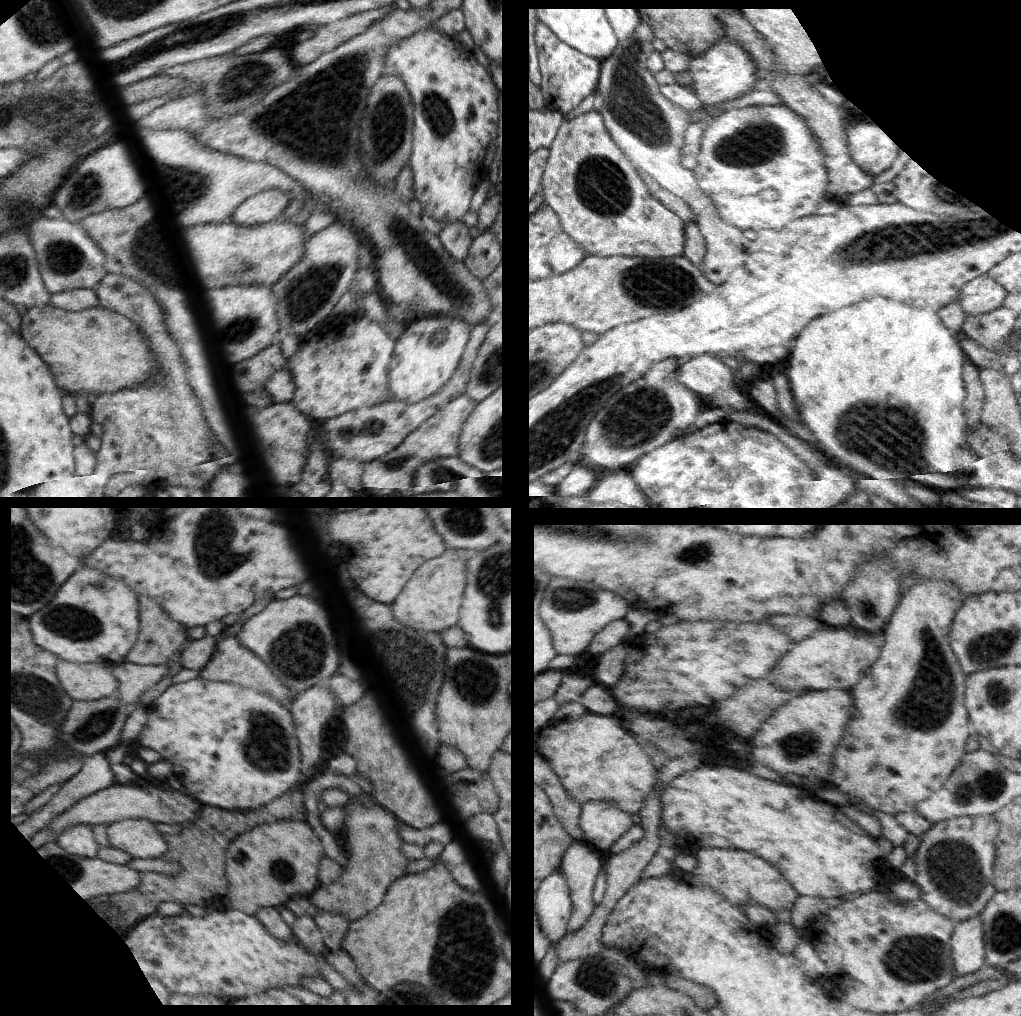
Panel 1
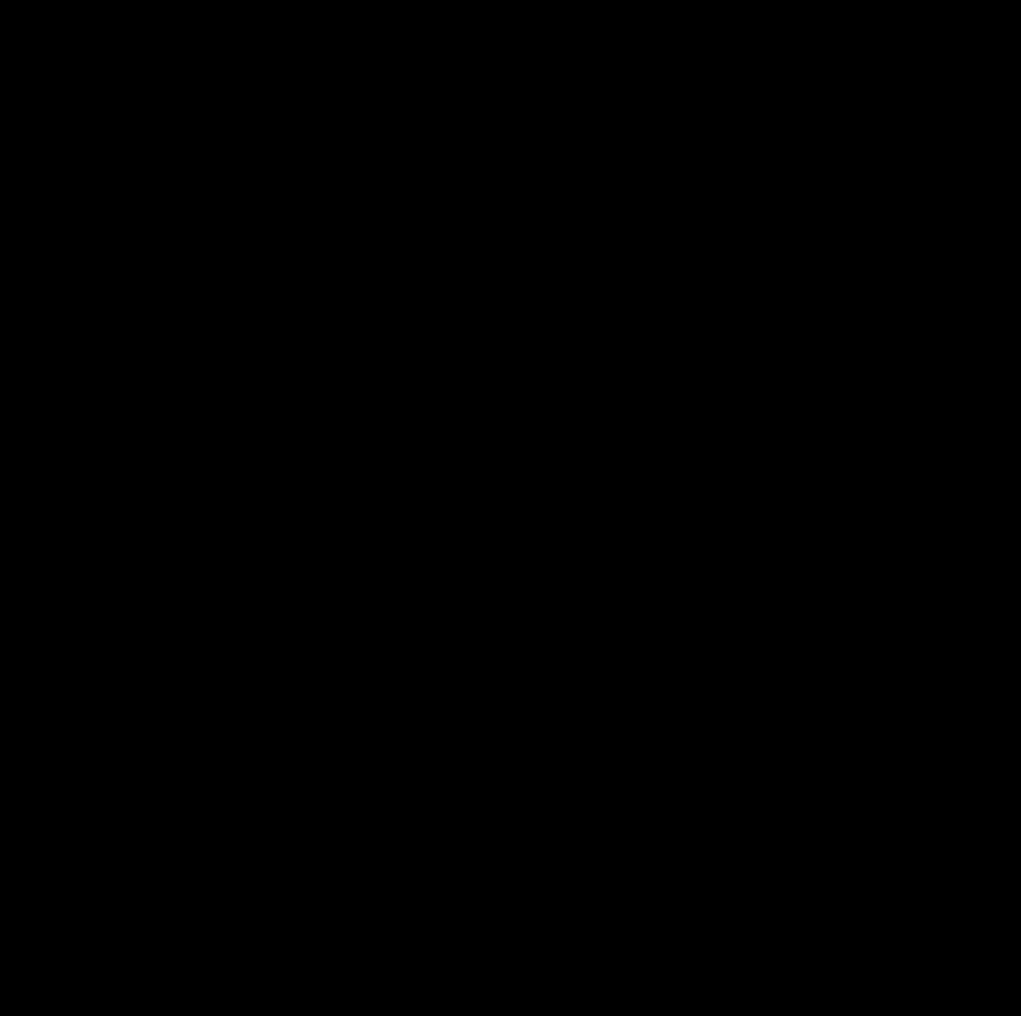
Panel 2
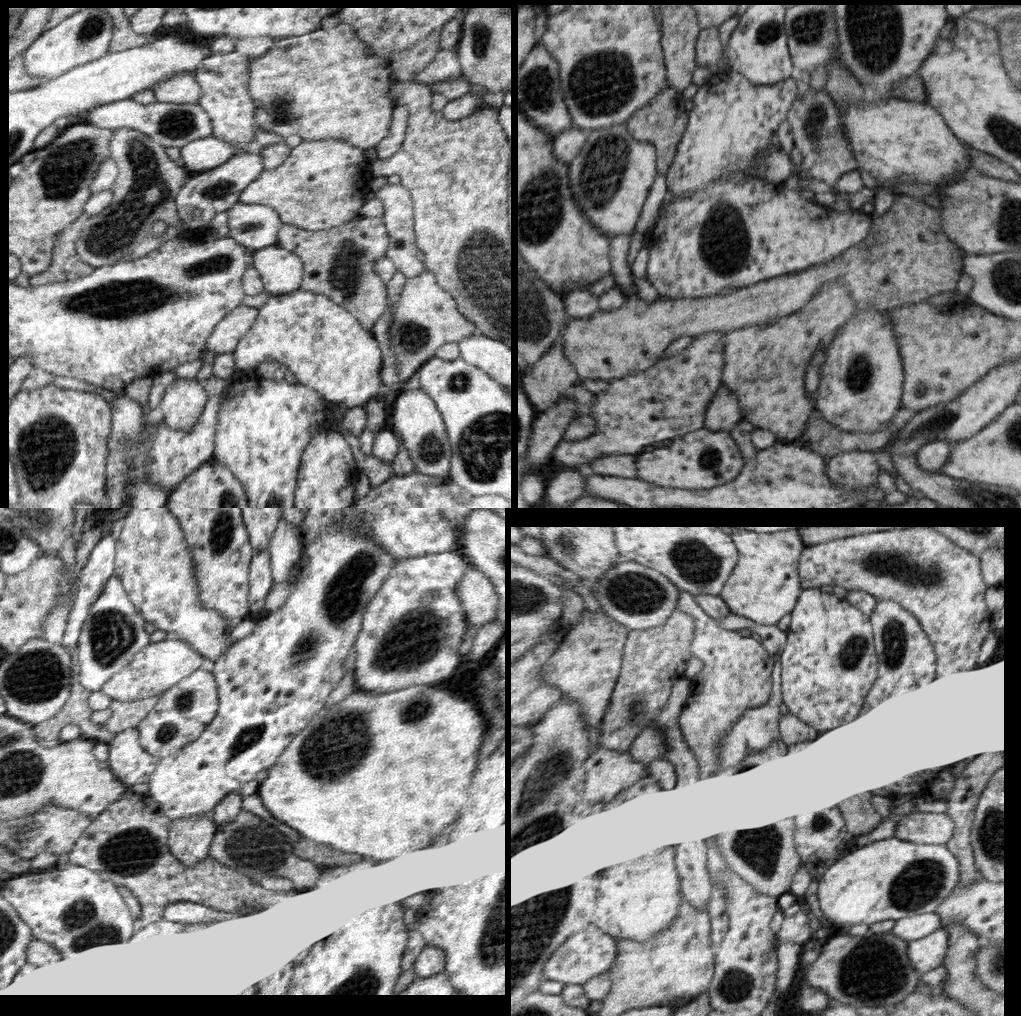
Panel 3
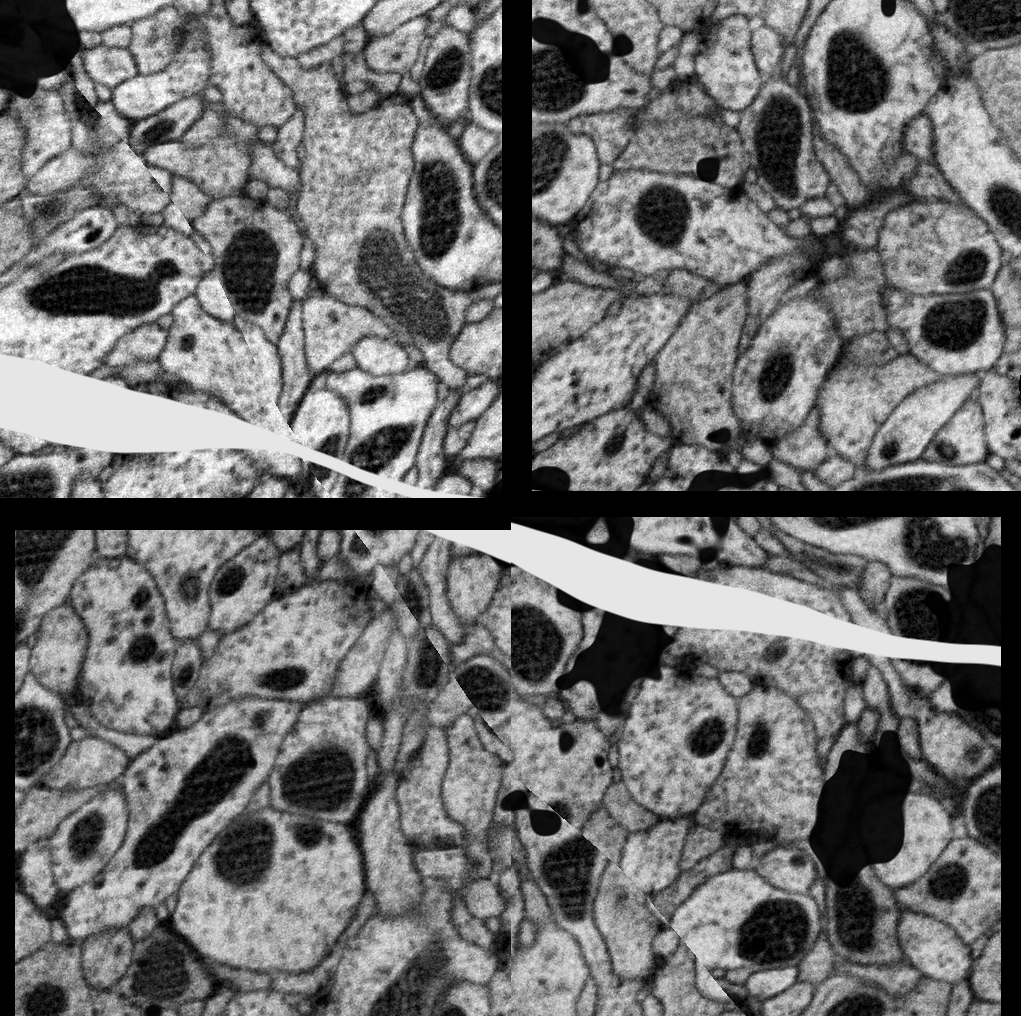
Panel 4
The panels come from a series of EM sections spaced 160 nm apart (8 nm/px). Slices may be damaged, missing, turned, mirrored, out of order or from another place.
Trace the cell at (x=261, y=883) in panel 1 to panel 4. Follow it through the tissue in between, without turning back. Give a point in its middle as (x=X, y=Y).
(x=397, y=53)

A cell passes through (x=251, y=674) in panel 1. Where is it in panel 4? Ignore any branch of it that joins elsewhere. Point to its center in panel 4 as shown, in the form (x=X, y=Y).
(x=614, y=130)

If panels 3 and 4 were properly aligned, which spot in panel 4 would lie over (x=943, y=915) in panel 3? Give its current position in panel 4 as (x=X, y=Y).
(x=789, y=970)

